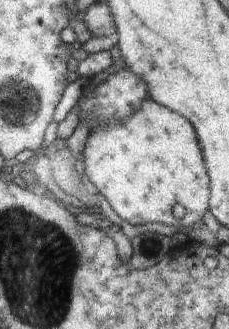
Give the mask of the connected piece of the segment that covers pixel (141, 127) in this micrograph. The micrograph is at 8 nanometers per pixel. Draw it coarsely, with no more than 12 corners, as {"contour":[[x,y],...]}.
{"contour":[[149,97],[94,127],[84,176],[122,220],[202,221],[192,124]]}

